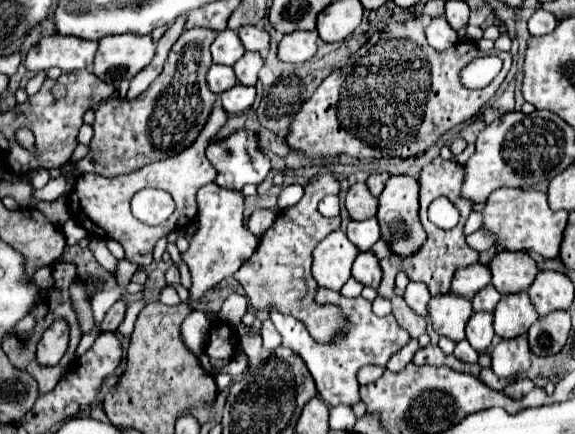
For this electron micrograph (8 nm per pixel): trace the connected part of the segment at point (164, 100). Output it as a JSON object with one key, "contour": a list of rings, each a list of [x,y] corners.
{"contour":[[[189,29],[177,39],[169,51],[167,63],[161,75],[151,83],[151,87],[141,93],[135,101],[111,97],[95,109],[93,139],[89,143],[89,153],[73,165],[73,175],[51,179],[43,189],[37,189],[35,201],[55,201],[69,195],[77,177],[85,173],[97,173],[103,177],[117,177],[123,173],[133,173],[147,163],[157,159],[173,157],[187,149],[197,135],[203,131],[211,109],[217,105],[217,95],[207,87],[207,71],[211,61],[211,43],[217,37],[213,29]]]}

